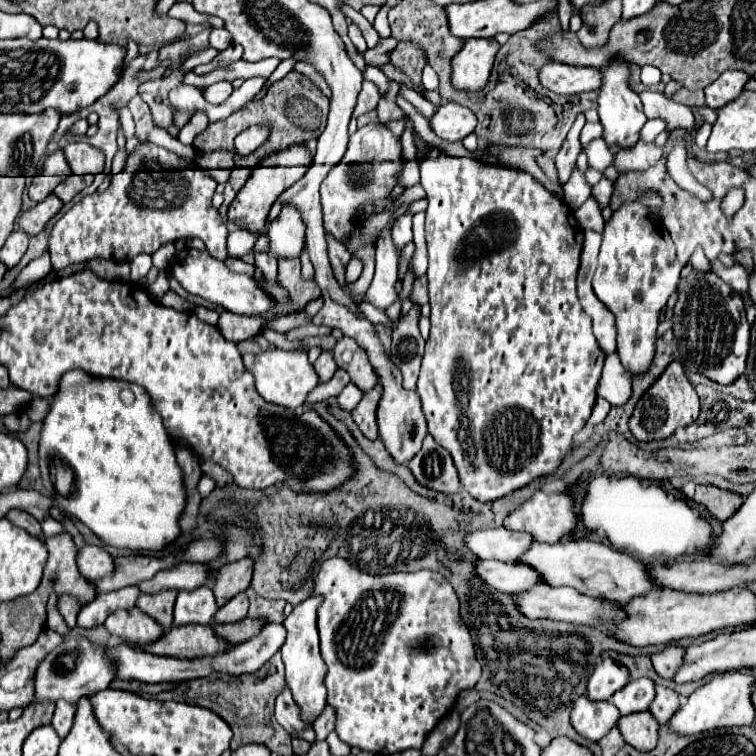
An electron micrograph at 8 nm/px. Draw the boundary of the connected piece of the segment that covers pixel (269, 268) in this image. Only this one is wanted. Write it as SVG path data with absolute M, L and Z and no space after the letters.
M254 253L256 257L254 257L254 261L256 261L256 267L264 273L264 277L268 279L268 281L276 281L276 255L274 253L264 253L264 255L260 255L260 253Z

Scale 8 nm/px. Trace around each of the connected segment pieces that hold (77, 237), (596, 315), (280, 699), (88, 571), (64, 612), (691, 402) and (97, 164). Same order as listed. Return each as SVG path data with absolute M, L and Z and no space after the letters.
M144 143L138 145L136 151L130 155L128 161L130 167L136 167L134 171L120 171L112 175L110 187L104 193L92 193L80 199L72 209L64 213L62 219L56 221L56 225L50 231L48 239L48 253L50 253L50 263L52 269L60 271L68 265L80 263L80 261L92 261L92 259L108 259L108 261L130 261L140 253L152 255L158 251L162 245L178 239L190 239L198 237L206 243L208 253L218 259L226 261L228 251L226 251L226 237L228 229L226 223L222 221L220 213L212 207L212 197L216 191L216 181L210 177L208 171L204 169L172 169L172 167L162 167L156 157L156 145Z
M584 231L584 249L580 259L580 271L578 271L578 297L584 313L592 317L594 323L594 335L598 339L600 349L604 355L610 355L616 351L616 325L612 313L598 301L598 297L592 291L592 277L596 271L596 257L602 243L602 235L596 231Z
M286 687L278 697L276 697L276 721L288 731L288 733L298 733L310 725L306 725L302 719L300 719L300 709L298 705L294 703L292 699L292 693L290 689Z
M86 545L78 549L76 565L78 565L80 575L84 575L88 581L108 577L114 569L112 557L102 547L94 547L94 545Z
M60 595L60 597L58 597L58 611L60 611L60 615L64 617L64 621L66 621L66 625L68 625L70 629L76 627L76 617L78 617L78 611L80 611L82 605L84 605L84 603L78 601L78 599L72 597L72 595Z
M672 361L668 369L660 375L660 379L646 391L642 401L636 405L634 415L630 419L630 431L638 441L654 441L670 437L678 427L688 427L696 421L700 411L698 395L688 381L684 367L680 361Z
M76 141L70 143L62 149L68 167L72 169L72 173L76 175L84 175L84 173L102 173L104 171L104 153L88 143Z

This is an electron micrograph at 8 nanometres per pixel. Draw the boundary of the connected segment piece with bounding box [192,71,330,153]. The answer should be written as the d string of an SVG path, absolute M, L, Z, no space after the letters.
M292 71L290 75L286 75L282 81L272 83L270 91L264 95L264 99L252 103L252 105L244 105L242 109L234 111L230 117L210 123L200 135L196 135L194 139L194 147L198 151L212 151L212 141L234 141L234 137L244 131L250 125L272 125L276 129L276 135L272 137L272 151L282 151L288 149L290 145L298 145L298 143L306 143L310 139L320 137L320 133L324 131L326 125L326 117L328 117L328 97L324 97L324 93L302 73Z

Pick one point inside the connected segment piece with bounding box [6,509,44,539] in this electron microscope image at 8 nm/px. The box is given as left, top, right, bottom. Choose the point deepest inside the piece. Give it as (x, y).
(19, 518)

